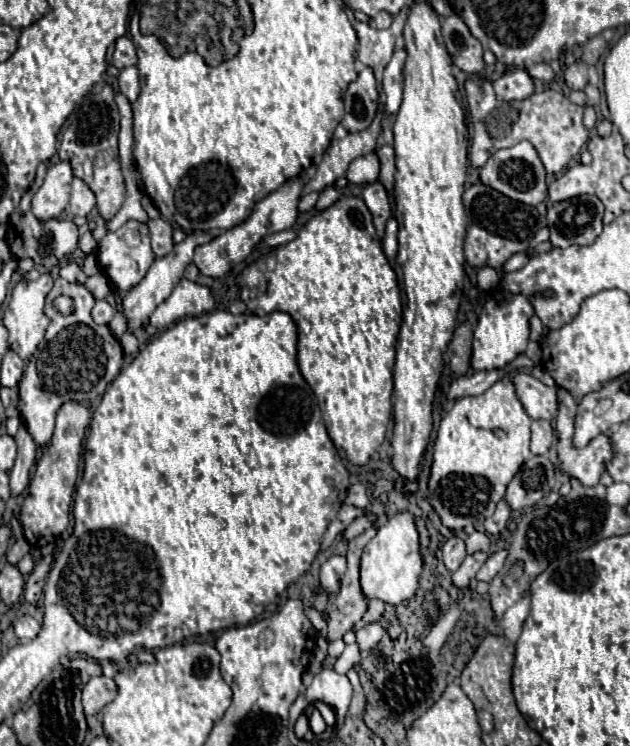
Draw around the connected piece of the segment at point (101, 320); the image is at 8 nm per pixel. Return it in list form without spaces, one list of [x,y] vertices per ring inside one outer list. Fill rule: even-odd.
[[[96,301],[94,309],[92,309],[92,319],[98,323],[98,325],[108,325],[110,319],[114,317],[114,307],[108,303],[108,301]]]

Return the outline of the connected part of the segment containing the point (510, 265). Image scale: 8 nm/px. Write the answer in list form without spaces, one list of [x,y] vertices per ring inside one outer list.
[[[516,253],[516,255],[512,255],[506,263],[504,263],[504,267],[502,267],[502,271],[504,273],[510,273],[510,271],[516,271],[516,269],[520,269],[524,263],[528,261],[528,255],[526,253]]]

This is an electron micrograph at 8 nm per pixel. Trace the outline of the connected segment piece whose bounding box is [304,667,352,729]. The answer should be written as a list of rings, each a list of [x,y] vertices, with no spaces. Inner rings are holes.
[[[324,667],[310,683],[310,687],[304,691],[308,703],[314,701],[324,701],[326,705],[330,705],[336,713],[338,719],[338,729],[342,727],[348,707],[350,707],[350,699],[352,699],[352,685],[348,681],[346,675],[336,673],[332,667]]]

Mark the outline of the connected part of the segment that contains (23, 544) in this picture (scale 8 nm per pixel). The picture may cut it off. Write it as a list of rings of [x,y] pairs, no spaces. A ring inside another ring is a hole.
[[[18,539],[18,541],[12,545],[12,549],[6,553],[6,561],[8,561],[8,563],[12,563],[12,565],[16,565],[16,563],[24,557],[26,549],[30,549],[28,541],[26,541],[26,539]]]

